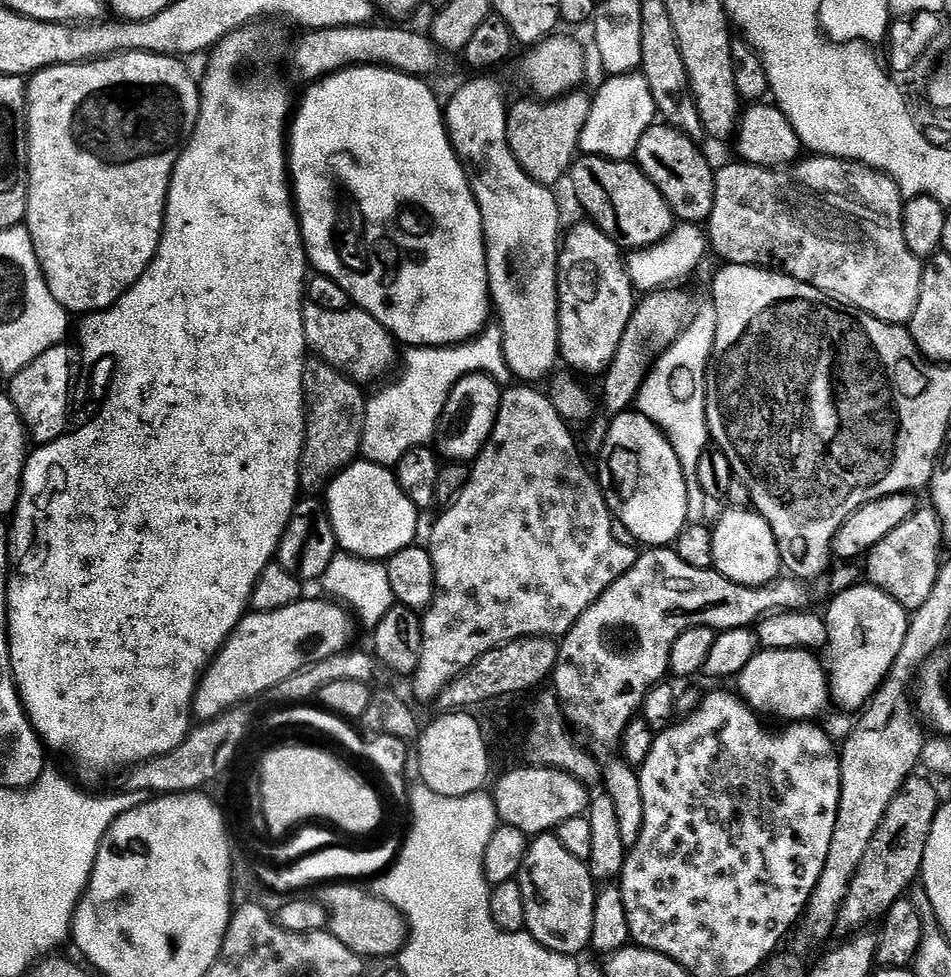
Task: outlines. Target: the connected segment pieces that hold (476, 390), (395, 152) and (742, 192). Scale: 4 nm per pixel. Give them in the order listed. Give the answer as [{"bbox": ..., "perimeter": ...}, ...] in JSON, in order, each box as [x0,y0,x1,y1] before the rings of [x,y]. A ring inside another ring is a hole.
[{"bbox":[434,374,501,462],"perimeter":[[[469,374],[456,383],[436,427],[434,448],[445,461],[472,462],[487,444],[500,412],[501,385],[490,376]]]},{"bbox":[288,68,490,348],"perimeter":[[[370,68],[333,72],[309,88],[312,89],[295,109],[288,150],[290,183],[309,265],[319,275],[338,282],[346,290],[349,301],[363,312],[369,312],[401,345],[447,348],[479,336],[490,320],[484,232],[470,182],[462,178],[464,170],[458,170],[460,162],[454,162],[456,154],[450,154],[452,139],[448,137],[445,109],[434,106],[438,98],[430,98],[434,90],[426,90],[422,78],[414,82],[414,76],[408,76],[406,100],[410,104],[404,110],[392,110],[388,108],[388,92],[372,92]],[[332,172],[340,172],[352,184],[352,192],[360,196],[360,204],[364,204],[364,212],[372,220],[372,228],[368,228],[368,240],[372,240],[372,272],[368,276],[348,276],[336,264],[336,252],[332,252]]]},{"bbox":[706,155,924,326],"perimeter":[[[813,155],[786,168],[763,168],[743,162],[728,164],[724,169],[716,172],[716,189],[714,190],[714,210],[706,221],[706,235],[710,241],[713,253],[721,256],[721,261],[755,268],[771,268],[773,272],[783,272],[785,276],[794,278],[798,282],[806,282],[814,286],[831,300],[838,300],[849,308],[857,308],[874,318],[887,324],[904,326],[911,321],[914,310],[918,306],[918,298],[922,290],[922,274],[924,264],[921,257],[916,256],[910,246],[906,246],[906,234],[902,234],[902,214],[906,203],[901,196],[896,181],[887,172],[879,172],[877,168],[870,168],[867,164],[858,164],[855,160],[839,160],[833,156]]]}]

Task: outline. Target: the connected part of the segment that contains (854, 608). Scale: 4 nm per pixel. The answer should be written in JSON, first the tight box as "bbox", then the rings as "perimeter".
{"bbox":[754,582,910,713],"perimeter":[[[861,582],[845,592],[840,592],[828,604],[828,628],[820,616],[815,616],[809,610],[798,612],[773,612],[755,625],[754,635],[759,647],[764,650],[779,650],[781,648],[798,648],[801,650],[820,650],[828,640],[828,660],[826,656],[826,671],[828,674],[828,690],[833,705],[845,708],[848,712],[859,713],[868,701],[884,684],[884,679],[894,666],[894,658],[898,658],[898,650],[902,650],[902,642],[906,642],[910,613],[907,612],[890,594],[878,590],[873,584]]]}

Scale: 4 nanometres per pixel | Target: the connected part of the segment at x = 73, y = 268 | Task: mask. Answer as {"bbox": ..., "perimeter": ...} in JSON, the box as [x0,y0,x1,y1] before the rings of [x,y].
{"bbox":[26,52,200,314],"perimeter":[[[122,52],[118,56],[109,56],[107,60],[92,60],[88,64],[59,64],[53,68],[43,68],[41,72],[35,73],[27,81],[26,91],[28,94],[28,214],[26,217],[26,227],[30,238],[34,242],[34,254],[40,263],[42,274],[46,278],[46,286],[50,286],[50,294],[54,294],[54,298],[58,298],[58,302],[70,314],[91,314],[93,312],[102,312],[106,308],[111,308],[117,304],[122,297],[133,288],[138,282],[138,278],[142,278],[142,274],[150,266],[150,262],[156,256],[156,251],[160,245],[160,239],[164,233],[164,211],[168,205],[168,187],[172,181],[172,171],[176,168],[176,163],[181,152],[188,144],[188,139],[192,136],[192,131],[196,129],[198,122],[198,114],[200,113],[200,85],[197,77],[192,77],[188,73],[188,68],[183,59],[175,56],[159,56],[158,54],[150,54],[149,52]]]}

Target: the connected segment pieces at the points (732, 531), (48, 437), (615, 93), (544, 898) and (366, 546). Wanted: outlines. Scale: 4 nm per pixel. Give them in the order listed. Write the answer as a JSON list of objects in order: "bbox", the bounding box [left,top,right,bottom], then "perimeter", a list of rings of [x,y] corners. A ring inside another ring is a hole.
[{"bbox":[712,507,782,588],"perimeter":[[[729,507],[727,511],[728,513],[712,528],[716,571],[730,578],[730,582],[738,582],[751,588],[762,588],[781,579],[782,565],[778,542],[766,518],[762,518],[759,512],[749,510],[747,507]]]},{"bbox":[7,346,74,445],"perimeter":[[[61,346],[46,350],[30,366],[11,377],[7,395],[12,397],[14,406],[22,418],[24,427],[33,445],[53,444],[59,436],[65,435],[68,424],[68,387],[74,376],[74,360],[68,357],[67,347]],[[65,427],[65,428],[64,428]]]},{"bbox":[579,74,658,161],"perimeter":[[[643,74],[626,76],[608,76],[605,84],[592,96],[590,118],[586,118],[586,126],[580,135],[579,151],[589,156],[605,156],[608,160],[631,161],[636,155],[638,142],[642,142],[642,134],[652,127],[658,113],[654,106],[654,98],[650,94],[650,86]]]},{"bbox":[518,834,598,957],"perimeter":[[[541,834],[528,845],[518,883],[522,890],[522,902],[526,902],[524,927],[528,935],[533,936],[546,950],[579,957],[579,952],[592,943],[598,891],[597,881],[593,880],[587,863],[574,858],[574,854],[570,854],[570,850],[566,850],[554,834]]]},{"bbox":[326,462,421,561],"perimeter":[[[353,462],[332,479],[326,489],[326,507],[328,517],[334,526],[337,545],[347,555],[359,556],[362,560],[387,561],[389,556],[398,554],[398,550],[411,548],[417,543],[416,531],[420,528],[421,513],[402,494],[402,486],[398,486],[396,473],[391,467],[383,464],[369,464],[367,462]]]}]

